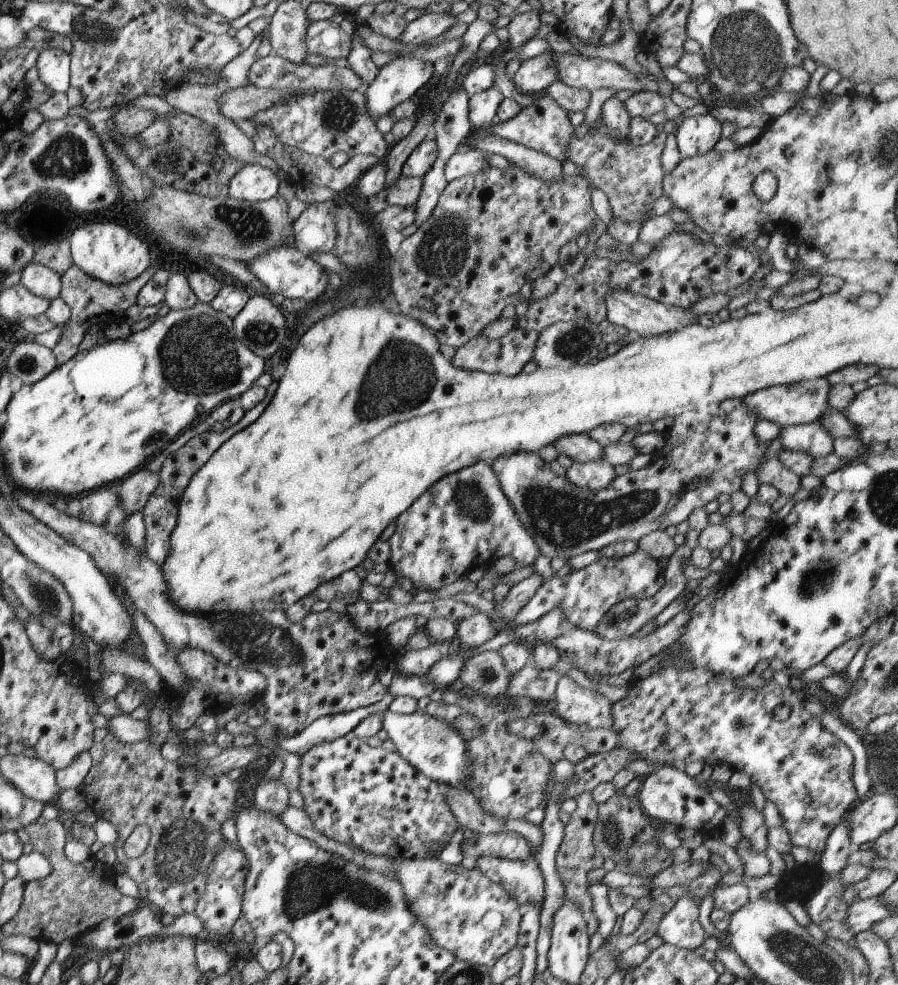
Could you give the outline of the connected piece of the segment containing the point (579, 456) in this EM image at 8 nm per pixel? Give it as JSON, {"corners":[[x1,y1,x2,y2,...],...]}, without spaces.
{"corners":[[567,434,553,442,557,454,575,462,593,462,604,458,602,448,587,434]]}

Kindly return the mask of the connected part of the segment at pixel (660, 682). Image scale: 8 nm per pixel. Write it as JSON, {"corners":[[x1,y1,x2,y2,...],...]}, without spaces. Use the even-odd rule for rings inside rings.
{"corners":[[675,666,655,668,649,676,639,680,631,677,626,687,627,694,611,704,613,722,609,730,615,732,614,748,634,753,637,760,643,760,646,764,680,770,697,761,703,764,709,760,716,764,729,764,733,771,748,776,764,798,775,804,792,846,803,846,813,852,816,850,821,855,829,832,856,802,857,793,851,781,853,755,842,741,821,726,819,717,805,711,802,694,771,681,754,689,740,688,735,681,715,676,707,668],[777,702,789,704,791,708,785,720,773,718,772,710]]}

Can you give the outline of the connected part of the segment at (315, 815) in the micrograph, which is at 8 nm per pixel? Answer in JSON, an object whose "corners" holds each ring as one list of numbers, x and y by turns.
{"corners":[[352,732,312,746,300,756,297,790,303,796,303,810,319,834,335,842,355,846,365,854,417,860,435,858,439,853,437,848,448,842,458,824,447,808,441,784,417,772,395,751,372,748]]}

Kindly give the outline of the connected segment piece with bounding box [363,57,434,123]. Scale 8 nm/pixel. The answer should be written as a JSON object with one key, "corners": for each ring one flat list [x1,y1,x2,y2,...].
{"corners":[[397,57,378,68,375,80,363,90,365,109,375,121,400,102,413,99,415,92,433,76,433,62]]}

